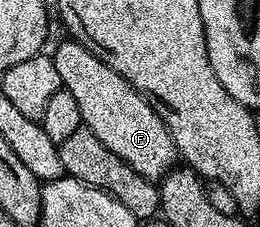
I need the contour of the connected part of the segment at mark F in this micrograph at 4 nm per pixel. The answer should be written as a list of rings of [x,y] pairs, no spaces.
[[[76,40],[61,42],[57,46],[57,51],[52,51],[51,57],[55,64],[55,72],[59,72],[59,80],[63,89],[71,92],[75,100],[79,103],[79,112],[84,129],[95,132],[99,140],[119,160],[123,160],[139,176],[150,180],[160,180],[174,169],[179,155],[177,145],[173,142],[173,137],[168,128],[163,124],[163,120],[151,108],[151,104],[115,68],[103,64],[99,56],[92,54],[83,44]]]

